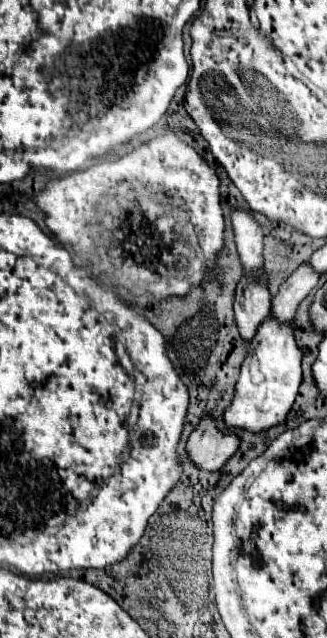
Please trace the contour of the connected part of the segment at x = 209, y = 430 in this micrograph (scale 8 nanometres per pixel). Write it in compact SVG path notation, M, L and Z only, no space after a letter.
M206 417L188 437L186 453L200 471L216 471L234 455L238 443L240 439L234 433L220 431L216 421Z

